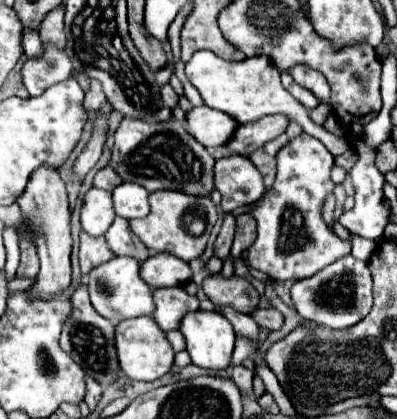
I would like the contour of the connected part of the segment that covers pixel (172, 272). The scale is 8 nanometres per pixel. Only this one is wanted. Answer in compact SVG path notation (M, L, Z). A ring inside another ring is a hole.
M153 254L149 256L141 266L141 278L151 288L171 288L171 286L183 286L191 280L191 268L181 258L175 258L173 254Z

